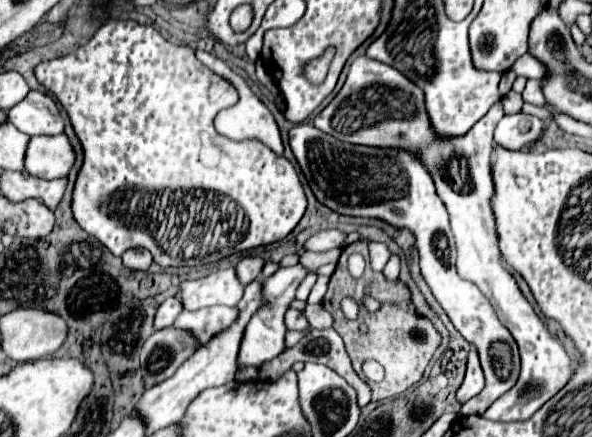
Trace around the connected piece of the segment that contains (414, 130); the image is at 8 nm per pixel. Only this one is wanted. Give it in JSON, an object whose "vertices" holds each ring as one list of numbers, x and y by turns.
{"vertices":[[357,57,347,71,347,79,341,91,315,117,315,127,345,143,403,147,419,153,425,167,429,167,437,195,445,203,451,217,451,229,457,241,457,273,463,279,473,281,489,299,497,317,513,335,521,355,519,381,505,395,501,395,483,413,483,417,489,421,525,421,537,409,541,409,543,403,557,395,565,383,569,383,573,377,575,361,567,353,561,339,551,335,547,325,537,317,529,301,519,291,517,281,501,263,493,209,489,207,493,199,493,177,489,165,493,153,493,131,501,117,503,107,501,101,497,101,467,135,445,139,443,143,431,131,429,117,425,113,423,91,393,67,369,57]]}

